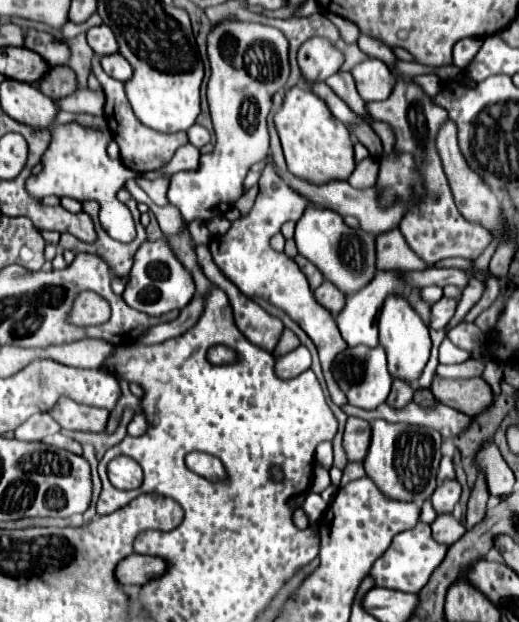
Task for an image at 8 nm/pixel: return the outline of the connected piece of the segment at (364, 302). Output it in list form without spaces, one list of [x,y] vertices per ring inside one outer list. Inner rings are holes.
[[[379,271],[373,281],[369,281],[363,289],[359,289],[357,293],[351,293],[347,297],[345,307],[341,309],[341,313],[335,317],[337,327],[341,331],[341,337],[347,341],[347,345],[367,345],[367,347],[377,347],[379,339],[377,339],[377,323],[379,323],[379,311],[381,305],[385,301],[387,295],[401,291],[399,289],[399,279],[395,279],[399,271]]]

